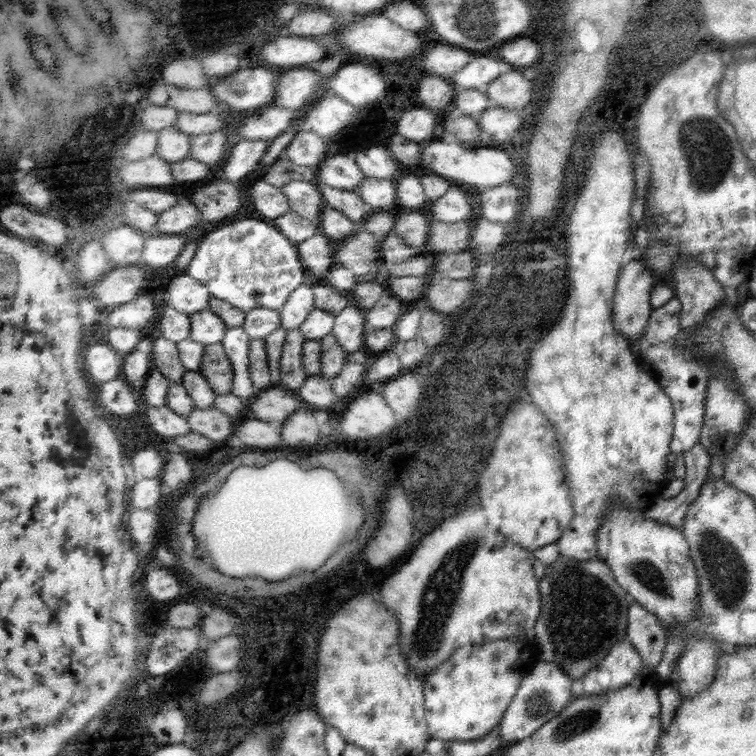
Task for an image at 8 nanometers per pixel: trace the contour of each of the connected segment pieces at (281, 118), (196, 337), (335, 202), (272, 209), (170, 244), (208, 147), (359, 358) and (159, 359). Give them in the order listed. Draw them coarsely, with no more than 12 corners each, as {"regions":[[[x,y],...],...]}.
{"regions":[[[278,104],[261,107],[240,124],[241,139],[271,142],[294,122]],[[206,308],[190,314],[189,337],[220,344],[227,326]],[[316,184],[324,203],[361,226],[370,210],[354,192]],[[264,179],[252,186],[256,212],[274,220],[289,211],[281,188]],[[149,235],[142,264],[164,268],[185,244],[178,236]],[[226,132],[190,135],[189,156],[211,167],[225,160]],[[365,349],[347,353],[340,374],[330,380],[336,398],[365,381]],[[162,336],[154,340],[151,368],[172,383],[187,371],[177,343]]]}

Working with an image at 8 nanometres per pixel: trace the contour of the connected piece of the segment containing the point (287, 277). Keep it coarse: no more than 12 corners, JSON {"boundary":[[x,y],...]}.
{"boundary":[[262,220],[226,222],[184,273],[246,313],[304,282],[297,245]]}

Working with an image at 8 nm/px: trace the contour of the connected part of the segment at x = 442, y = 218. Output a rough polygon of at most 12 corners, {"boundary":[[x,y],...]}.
{"boundary":[[456,186],[433,201],[434,220],[476,216],[475,201]]}

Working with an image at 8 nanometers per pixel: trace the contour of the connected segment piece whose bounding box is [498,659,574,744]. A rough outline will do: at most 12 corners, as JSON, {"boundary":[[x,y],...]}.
{"boundary":[[540,659],[498,724],[511,744],[572,700],[574,678]]}

